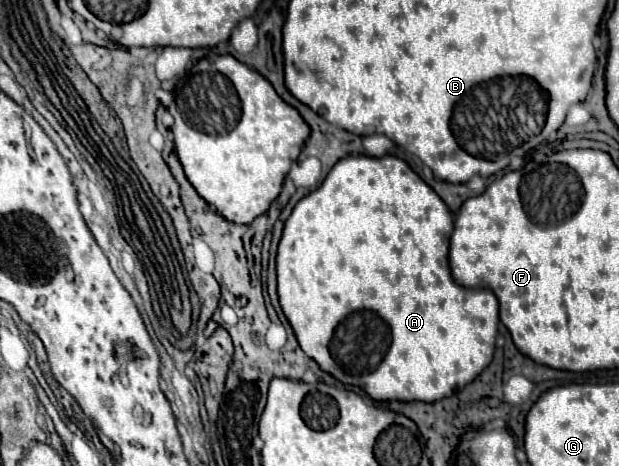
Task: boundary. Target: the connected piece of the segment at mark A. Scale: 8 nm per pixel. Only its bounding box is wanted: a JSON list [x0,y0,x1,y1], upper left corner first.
[276,154,500,402]

